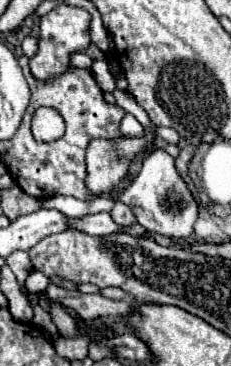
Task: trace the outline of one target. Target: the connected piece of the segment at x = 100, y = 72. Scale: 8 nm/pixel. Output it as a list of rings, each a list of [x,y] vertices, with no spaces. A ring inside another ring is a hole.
[[[95,60],[91,66],[91,72],[93,72],[97,84],[101,86],[101,90],[115,90],[115,78],[111,76],[105,60]]]

